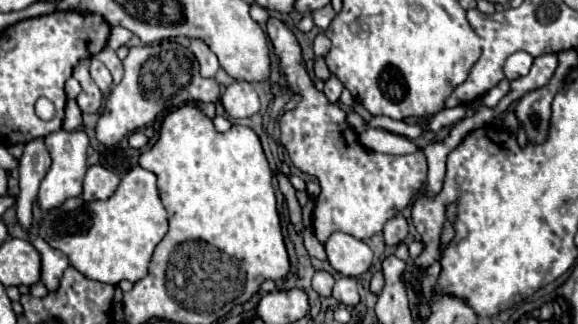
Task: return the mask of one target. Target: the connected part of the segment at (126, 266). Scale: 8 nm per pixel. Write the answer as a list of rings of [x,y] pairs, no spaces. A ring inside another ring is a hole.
[[[140,165],[132,167],[122,179],[116,189],[116,193],[108,201],[90,201],[86,203],[82,197],[68,199],[62,207],[44,213],[44,221],[38,227],[38,235],[48,241],[54,249],[60,249],[68,259],[70,265],[74,265],[80,273],[84,273],[88,279],[118,285],[122,279],[128,281],[140,281],[144,275],[148,275],[148,263],[152,259],[152,253],[156,245],[162,241],[162,237],[168,231],[168,219],[166,211],[160,203],[158,187],[156,187],[156,175],[152,171],[142,169]]]

